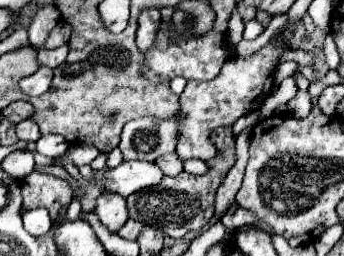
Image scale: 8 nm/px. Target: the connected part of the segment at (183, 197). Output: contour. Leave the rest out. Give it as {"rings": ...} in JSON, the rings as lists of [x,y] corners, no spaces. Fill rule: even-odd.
{"rings":[[[220,127],[220,129],[212,135],[212,139],[218,137],[218,135],[220,135],[218,155],[216,155],[214,159],[206,161],[206,163],[210,165],[210,171],[208,171],[206,175],[192,175],[192,173],[182,171],[178,177],[166,177],[158,187],[150,187],[150,189],[146,189],[146,191],[138,191],[138,193],[130,195],[130,197],[128,197],[128,213],[130,213],[130,217],[134,217],[134,219],[140,221],[140,223],[154,223],[154,217],[164,217],[166,221],[174,223],[176,227],[186,227],[188,231],[202,231],[202,229],[210,223],[210,219],[214,217],[216,189],[220,187],[224,175],[230,171],[230,167],[232,167],[234,161],[236,161],[236,155],[234,155],[234,135],[232,135],[230,127],[228,127],[228,129],[226,129],[226,127]]]}

